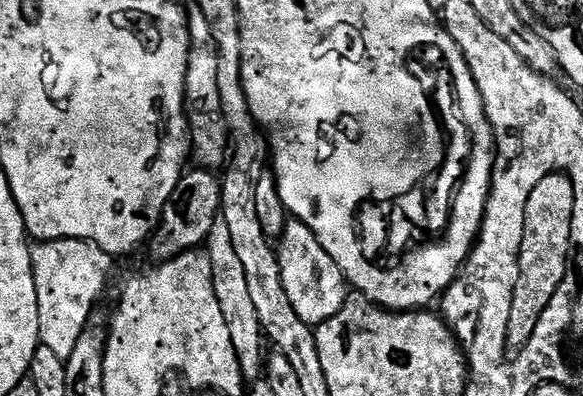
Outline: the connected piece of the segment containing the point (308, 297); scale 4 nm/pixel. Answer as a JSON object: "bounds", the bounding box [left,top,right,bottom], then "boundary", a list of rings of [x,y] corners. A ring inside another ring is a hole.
{"bounds":[276,219,348,327],"boundary":[[[290,219],[286,230],[282,233],[280,244],[276,252],[280,279],[284,283],[284,289],[288,291],[288,301],[296,307],[300,319],[304,319],[311,327],[323,325],[325,321],[332,319],[332,315],[336,315],[336,311],[340,311],[340,307],[346,305],[348,296],[346,276],[332,259],[332,255],[324,251],[317,235],[303,221]]]}

